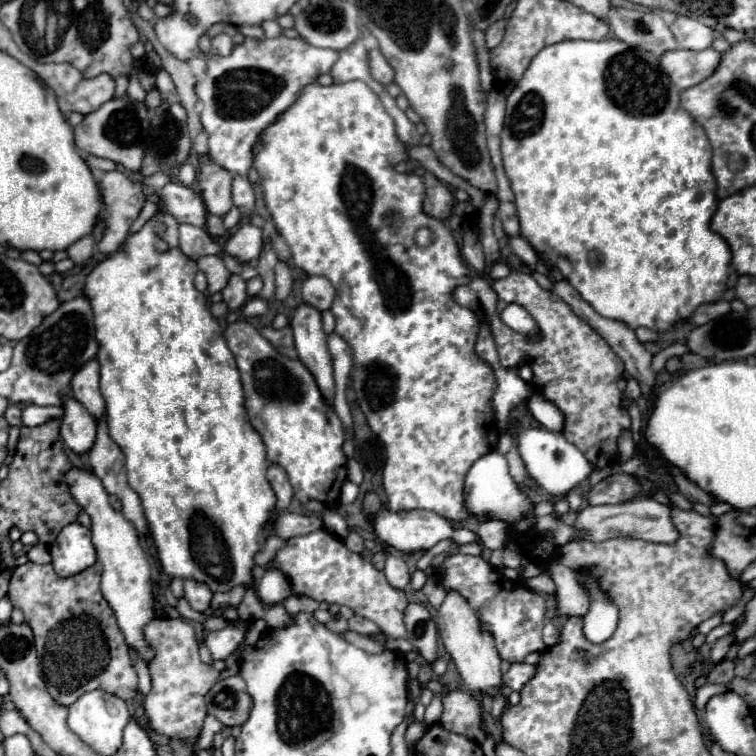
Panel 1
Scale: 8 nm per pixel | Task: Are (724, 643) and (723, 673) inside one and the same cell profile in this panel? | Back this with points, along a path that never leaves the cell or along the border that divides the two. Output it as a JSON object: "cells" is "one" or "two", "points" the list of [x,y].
{"cells":"two","points":[[715,665],[719,664],[722,660],[724,660],[724,658],[727,656],[727,653],[729,652],[729,649],[731,648],[732,642],[734,641]]}

